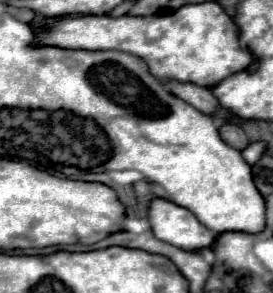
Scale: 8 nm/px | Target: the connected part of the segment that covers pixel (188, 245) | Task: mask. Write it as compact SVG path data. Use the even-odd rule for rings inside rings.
M152 199L148 205L148 221L154 237L180 249L204 249L216 239L216 233L198 223L196 215L166 199Z

